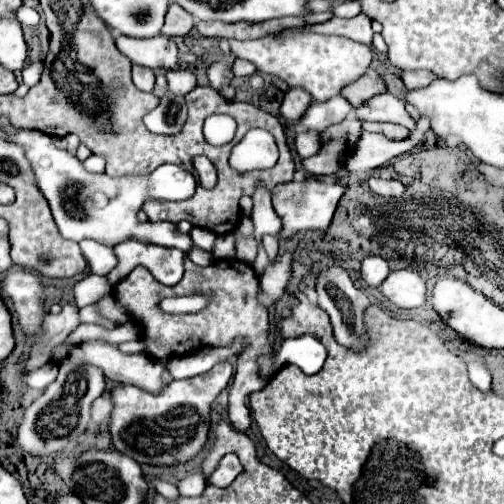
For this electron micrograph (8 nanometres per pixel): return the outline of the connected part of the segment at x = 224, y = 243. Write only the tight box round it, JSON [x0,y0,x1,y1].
[213,234,235,260]

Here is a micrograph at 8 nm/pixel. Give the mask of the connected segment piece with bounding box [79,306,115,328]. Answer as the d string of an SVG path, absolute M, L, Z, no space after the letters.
M85 306L85 308L81 308L79 316L81 316L81 324L101 324L101 326L105 326L105 328L115 328L113 322L105 320L105 318L101 318L101 316L97 314L97 308L95 308L95 306Z

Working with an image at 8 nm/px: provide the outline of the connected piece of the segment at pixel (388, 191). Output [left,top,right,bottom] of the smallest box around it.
[369,178,405,196]

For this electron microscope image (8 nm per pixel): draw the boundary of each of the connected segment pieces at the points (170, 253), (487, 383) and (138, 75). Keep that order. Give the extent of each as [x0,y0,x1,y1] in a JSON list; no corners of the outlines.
[[107,240,185,286],[469,362,491,392],[133,66,155,92]]

